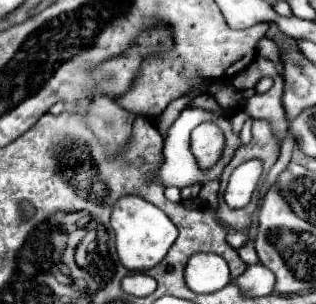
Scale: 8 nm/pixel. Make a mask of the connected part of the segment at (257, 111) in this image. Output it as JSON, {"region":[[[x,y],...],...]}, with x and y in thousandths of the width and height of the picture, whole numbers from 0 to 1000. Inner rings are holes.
{"region":[[[880,240],[861,247],[867,253],[867,280],[854,299],[842,306],[810,306],[810,332],[785,332],[778,339],[778,365],[810,391],[848,391],[861,405],[861,424],[873,438],[873,451],[892,464],[905,451],[905,378],[899,378],[899,352],[892,352],[892,293],[899,293],[899,266],[886,260]]]}

